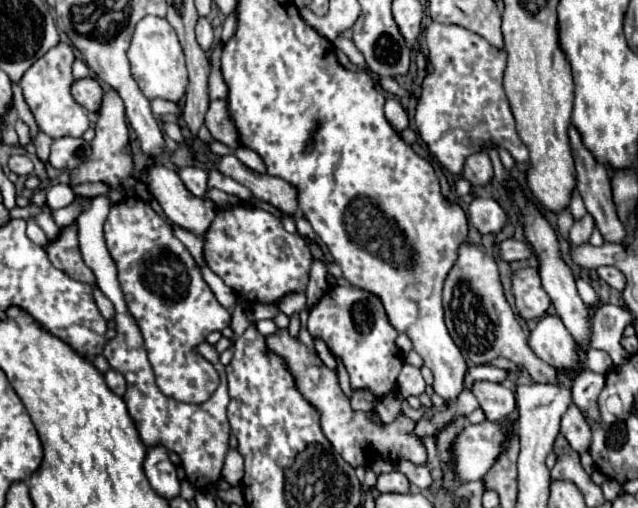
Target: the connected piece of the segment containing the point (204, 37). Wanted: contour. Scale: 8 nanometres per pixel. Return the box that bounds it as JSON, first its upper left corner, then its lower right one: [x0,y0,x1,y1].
[195,17,213,51]

